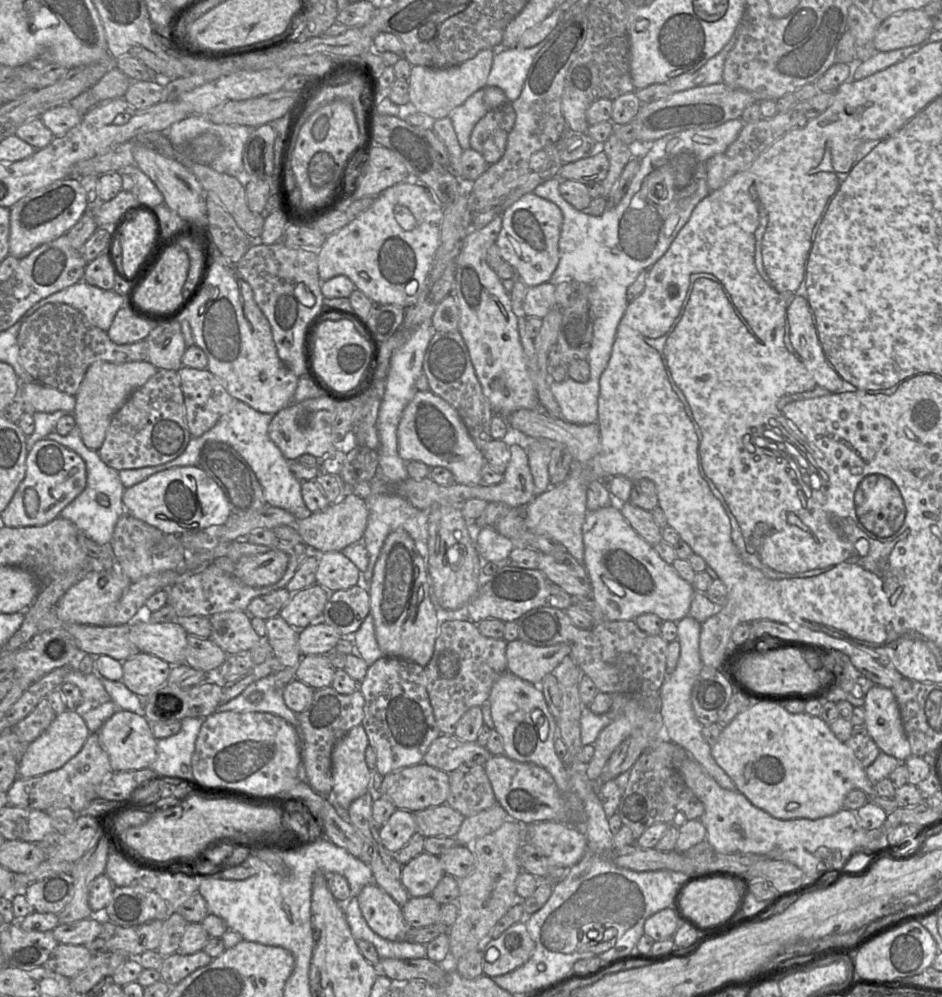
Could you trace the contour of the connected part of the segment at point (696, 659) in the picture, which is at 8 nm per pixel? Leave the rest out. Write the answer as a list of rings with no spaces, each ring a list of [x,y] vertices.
[[[690,615],[677,622],[677,641],[680,644],[680,655],[675,670],[666,676],[657,693],[659,699],[659,716],[665,729],[666,738],[683,747],[724,789],[737,791],[729,775],[717,764],[711,753],[711,746],[703,737],[703,725],[696,718],[691,703],[691,691],[703,667],[700,645],[701,623]]]

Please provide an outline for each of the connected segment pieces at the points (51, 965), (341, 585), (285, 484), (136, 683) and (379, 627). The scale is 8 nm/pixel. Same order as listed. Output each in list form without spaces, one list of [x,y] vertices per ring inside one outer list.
[[[59,944],[42,966],[72,978],[89,964],[92,957],[84,945]]]
[[[341,551],[316,554],[318,568],[315,584],[319,584],[329,593],[347,590],[360,582],[362,573]]]
[[[234,399],[231,409],[219,419],[215,426],[200,437],[191,437],[184,452],[176,459],[158,466],[121,470],[118,471],[119,478],[123,486],[129,488],[166,469],[179,466],[199,466],[200,451],[203,445],[207,442],[223,442],[235,449],[251,466],[262,486],[266,504],[285,509],[296,519],[306,518],[310,511],[303,501],[302,481],[292,473],[290,462],[268,435],[268,426],[272,419],[273,414],[258,412],[243,401]]]
[[[138,652],[122,661],[121,681],[143,699],[166,684],[171,667],[169,663],[152,654]]]
[[[402,528],[390,533],[384,542],[374,567],[369,596],[375,636],[383,655],[426,667],[439,632],[437,611],[430,598],[427,566],[418,545]]]

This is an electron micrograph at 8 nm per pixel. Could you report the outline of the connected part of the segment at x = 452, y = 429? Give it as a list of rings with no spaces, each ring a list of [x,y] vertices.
[[[430,390],[415,392],[399,422],[397,441],[399,456],[405,462],[420,461],[430,468],[437,466],[445,467],[453,474],[455,483],[457,484],[481,484],[481,469],[486,463],[483,452],[475,445],[459,413],[448,402]]]

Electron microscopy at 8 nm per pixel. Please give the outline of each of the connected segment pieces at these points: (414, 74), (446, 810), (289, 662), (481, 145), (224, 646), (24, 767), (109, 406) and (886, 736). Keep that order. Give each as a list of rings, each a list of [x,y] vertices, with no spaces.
[[[483,49],[473,58],[446,68],[412,66],[409,84],[409,102],[419,113],[432,120],[448,117],[450,112],[463,104],[473,93],[486,85],[495,55],[493,49]]]
[[[447,803],[412,813],[417,824],[417,832],[424,837],[454,837],[465,818]]]
[[[279,615],[265,620],[267,640],[273,656],[283,667],[294,667],[302,657],[298,647],[298,630]]]
[[[511,103],[488,110],[471,132],[470,147],[479,152],[488,164],[497,163],[505,152],[515,120],[516,112]]]
[[[227,611],[209,617],[211,632],[208,637],[228,655],[245,652],[255,646],[261,637],[251,625],[246,611]]]
[[[66,709],[56,715],[51,724],[28,744],[18,763],[18,776],[29,778],[59,769],[81,750],[90,733],[81,711]]]
[[[148,361],[124,364],[95,362],[87,369],[75,396],[76,403],[72,415],[80,430],[81,439],[89,450],[100,449],[114,414],[130,395],[143,386],[157,371],[158,369]]]
[[[874,685],[866,694],[865,726],[881,752],[905,761],[911,754],[898,702],[892,690]]]

